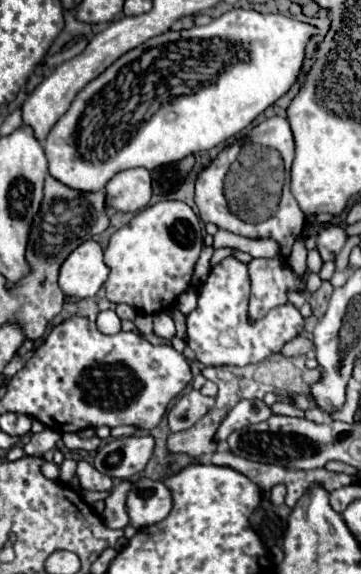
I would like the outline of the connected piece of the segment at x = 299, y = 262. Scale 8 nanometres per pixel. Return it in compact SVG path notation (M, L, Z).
M299 237L293 245L293 251L289 255L289 265L291 265L291 271L303 279L305 273L307 273L307 249L305 249L305 239Z

